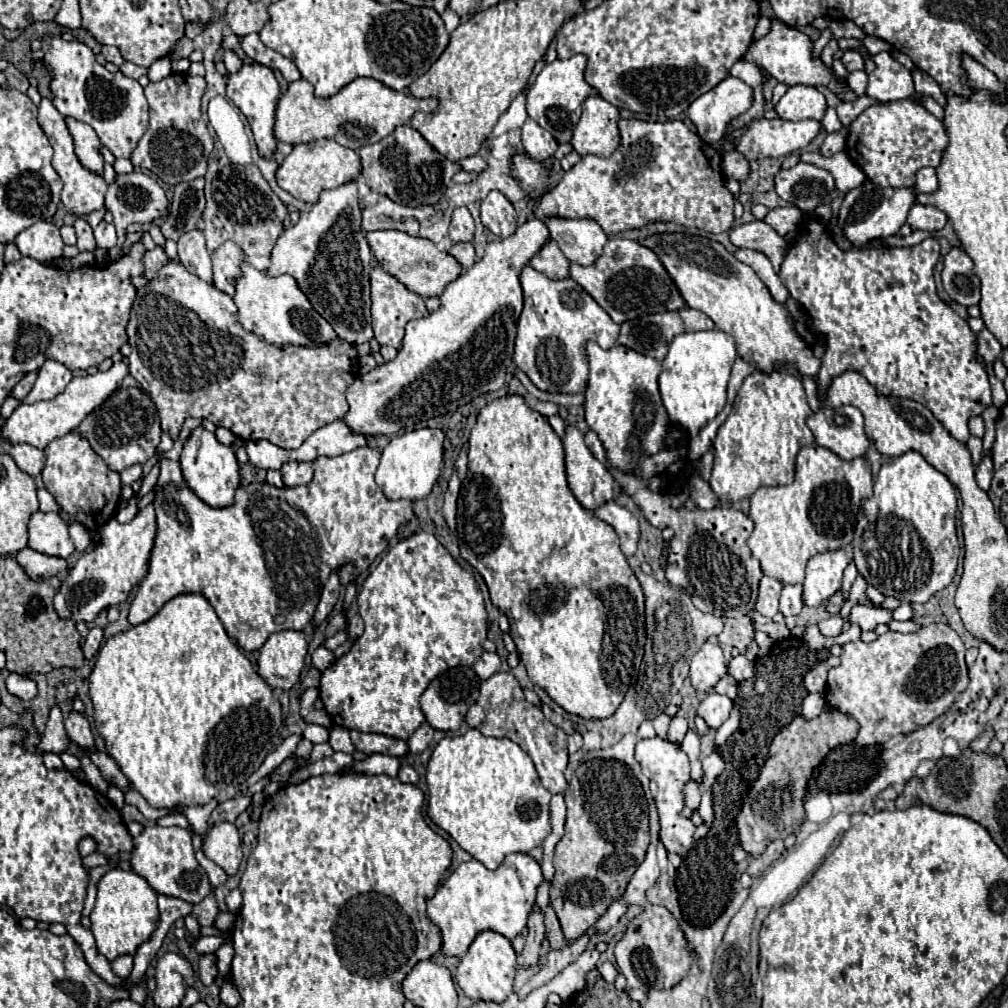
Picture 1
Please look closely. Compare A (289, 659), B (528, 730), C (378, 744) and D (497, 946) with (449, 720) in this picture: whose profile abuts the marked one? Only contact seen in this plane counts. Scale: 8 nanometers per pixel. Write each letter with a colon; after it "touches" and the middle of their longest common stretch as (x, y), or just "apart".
A: apart
B: touches (474, 702)
C: apart
D: apart

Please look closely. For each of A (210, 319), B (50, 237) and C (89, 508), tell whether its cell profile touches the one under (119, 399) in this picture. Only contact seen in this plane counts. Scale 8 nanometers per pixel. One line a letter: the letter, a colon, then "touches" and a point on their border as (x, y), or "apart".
A: touches (155, 405)
B: apart
C: touches (96, 452)

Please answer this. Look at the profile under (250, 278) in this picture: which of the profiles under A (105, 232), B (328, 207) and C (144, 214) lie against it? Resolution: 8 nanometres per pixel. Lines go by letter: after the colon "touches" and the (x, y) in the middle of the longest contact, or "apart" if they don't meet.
A: apart
B: touches (305, 296)
C: apart

